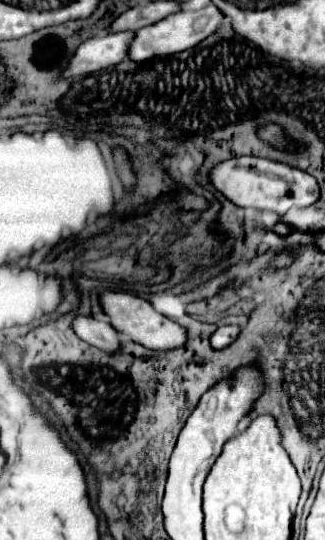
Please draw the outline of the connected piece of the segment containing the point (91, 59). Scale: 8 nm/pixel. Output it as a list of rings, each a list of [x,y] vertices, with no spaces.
[[[124,31],[124,33],[104,33],[84,41],[76,49],[72,59],[66,63],[66,67],[60,71],[60,77],[70,79],[90,75],[120,63],[122,59],[126,59],[128,41],[132,41],[132,37],[134,37],[132,31]]]

